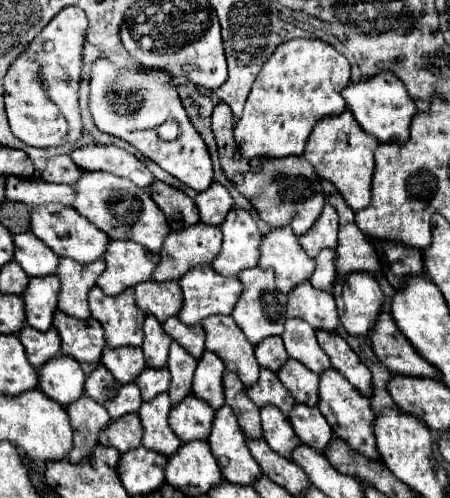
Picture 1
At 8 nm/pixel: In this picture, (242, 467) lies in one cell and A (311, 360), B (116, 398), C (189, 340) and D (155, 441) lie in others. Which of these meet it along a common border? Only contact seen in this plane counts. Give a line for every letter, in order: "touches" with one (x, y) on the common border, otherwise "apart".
A: apart
B: apart
C: apart
D: apart

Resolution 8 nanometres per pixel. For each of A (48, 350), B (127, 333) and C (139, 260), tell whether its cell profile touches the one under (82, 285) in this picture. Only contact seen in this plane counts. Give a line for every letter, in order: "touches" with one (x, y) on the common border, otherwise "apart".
A: apart
B: touches (87, 300)
C: touches (102, 272)

